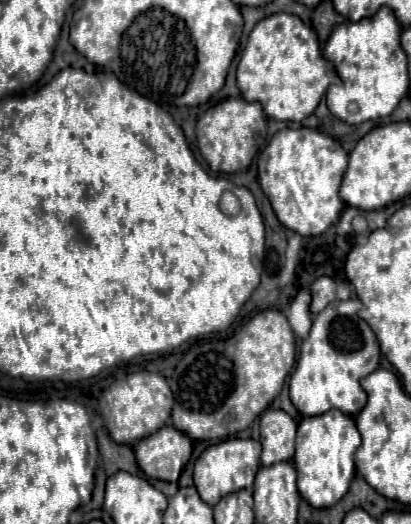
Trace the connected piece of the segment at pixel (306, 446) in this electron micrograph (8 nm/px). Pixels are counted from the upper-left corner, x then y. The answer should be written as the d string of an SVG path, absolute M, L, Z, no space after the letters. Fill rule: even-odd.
M328 410L320 416L300 420L293 462L298 470L298 492L308 504L328 508L348 492L354 478L354 452L360 442L362 438L354 420L340 410Z

